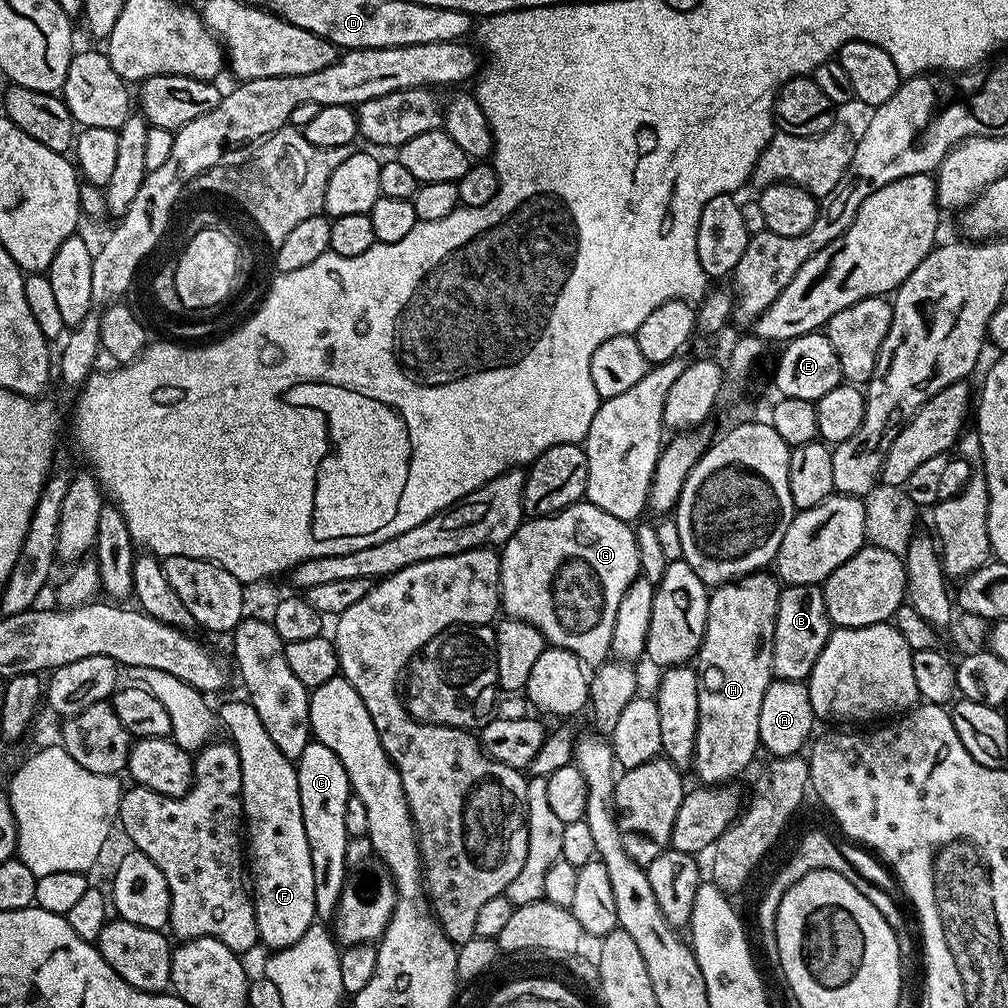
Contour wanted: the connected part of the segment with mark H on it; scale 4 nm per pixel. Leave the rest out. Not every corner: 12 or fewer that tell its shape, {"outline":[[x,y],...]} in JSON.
{"outline":[[782,584],[715,585],[698,653],[701,785],[760,748]]}

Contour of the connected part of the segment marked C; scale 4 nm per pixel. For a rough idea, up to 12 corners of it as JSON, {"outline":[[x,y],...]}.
{"outline":[[330,746],[296,764],[316,915],[335,917],[350,869],[348,775]]}

